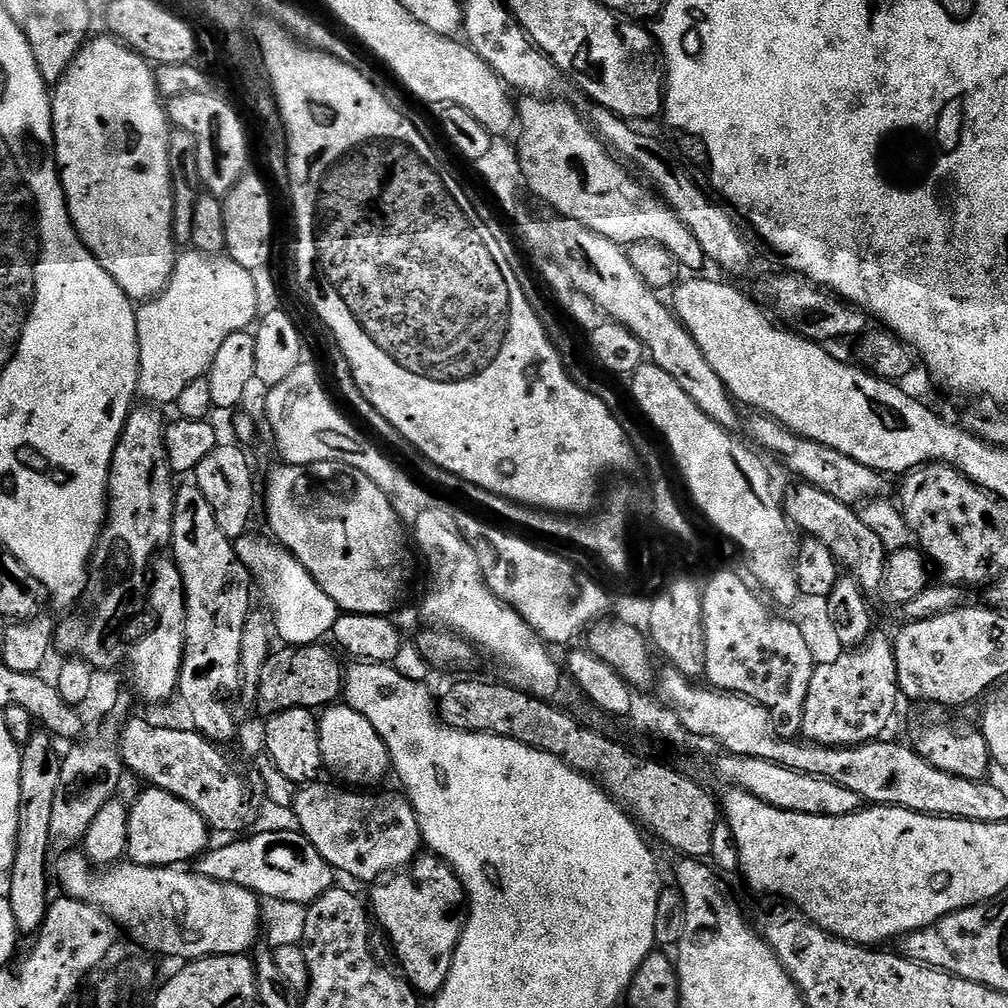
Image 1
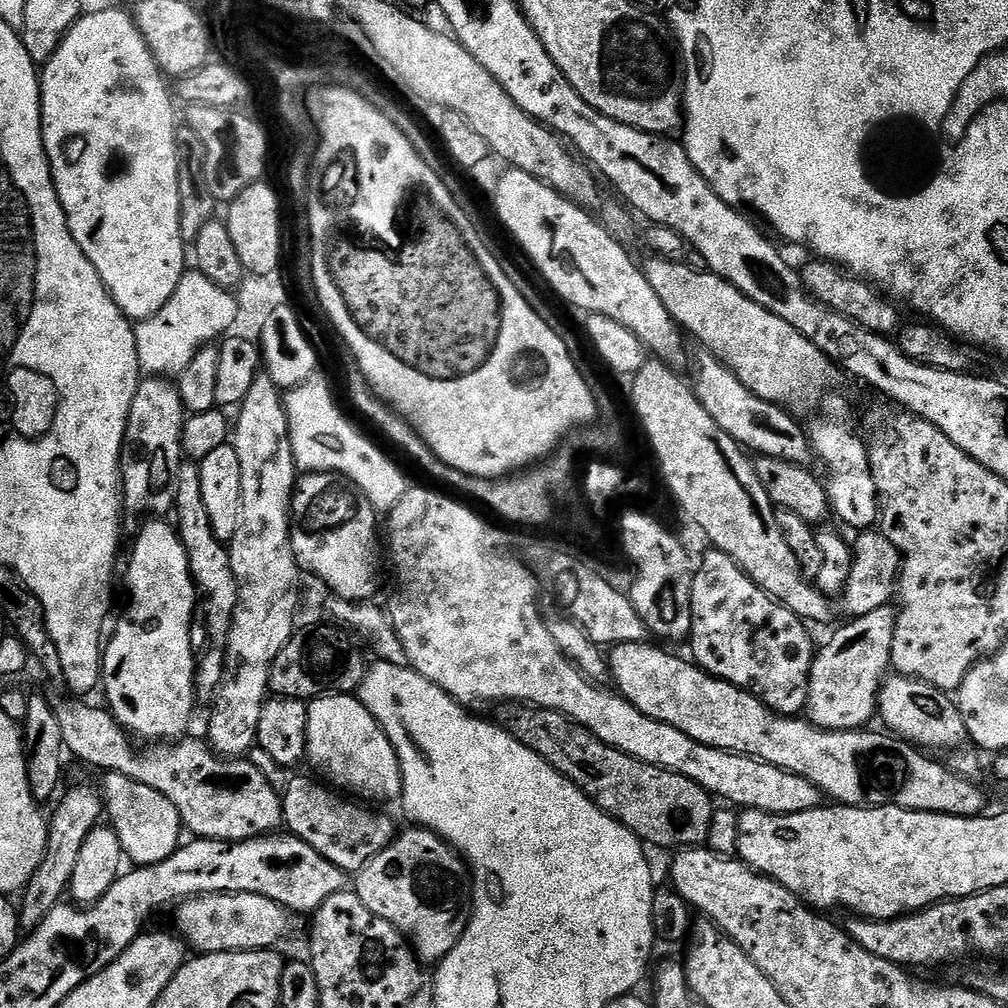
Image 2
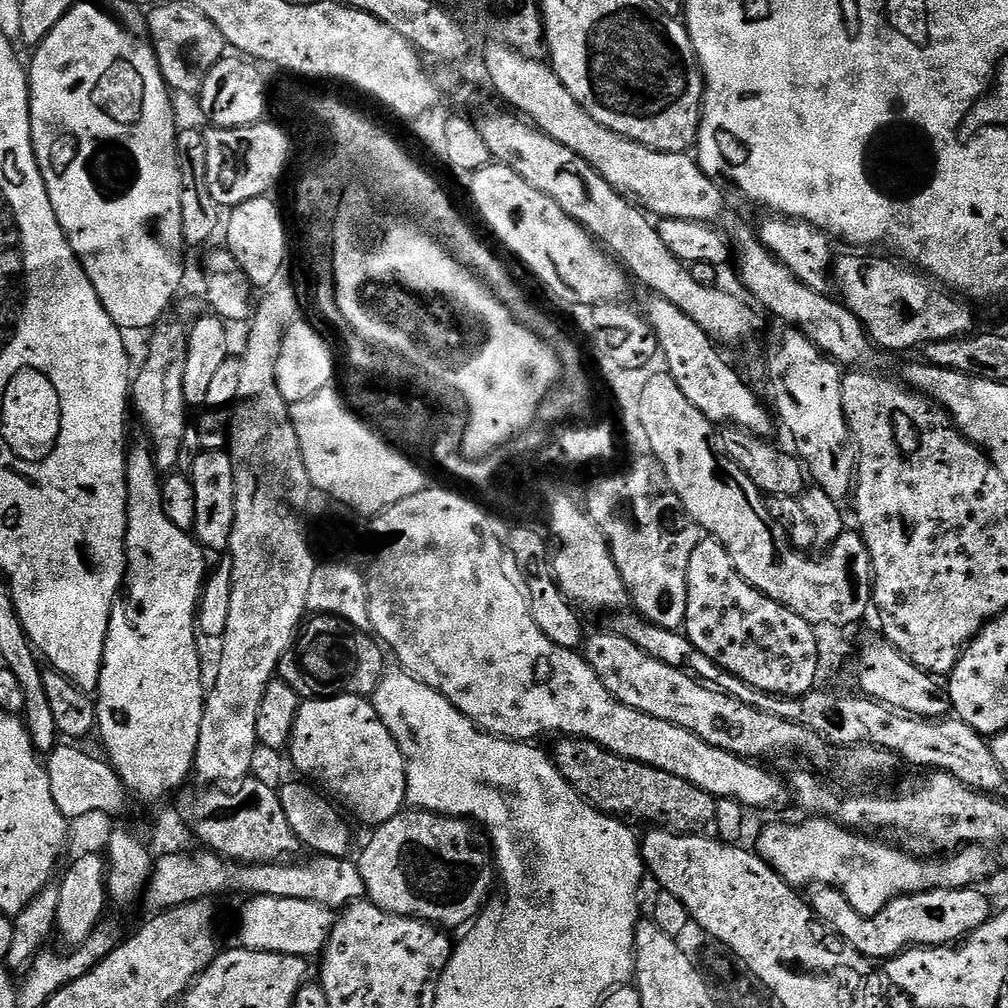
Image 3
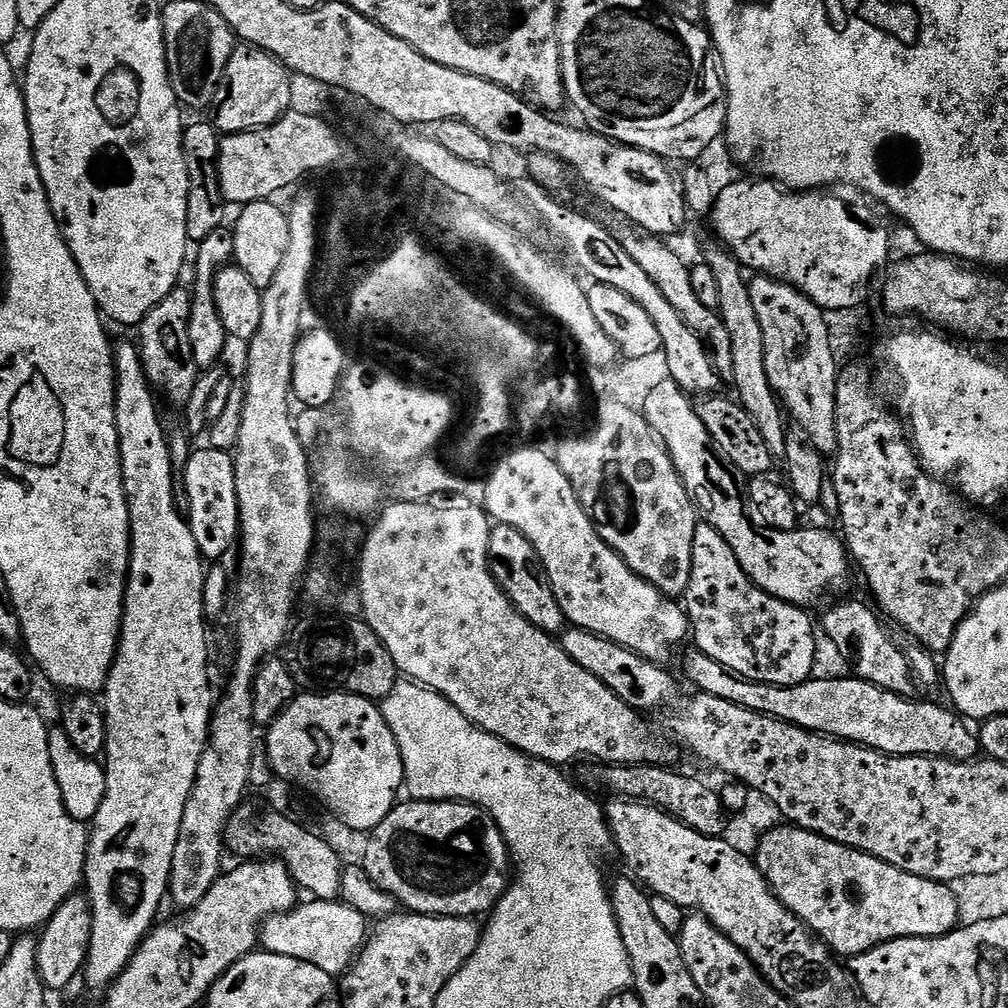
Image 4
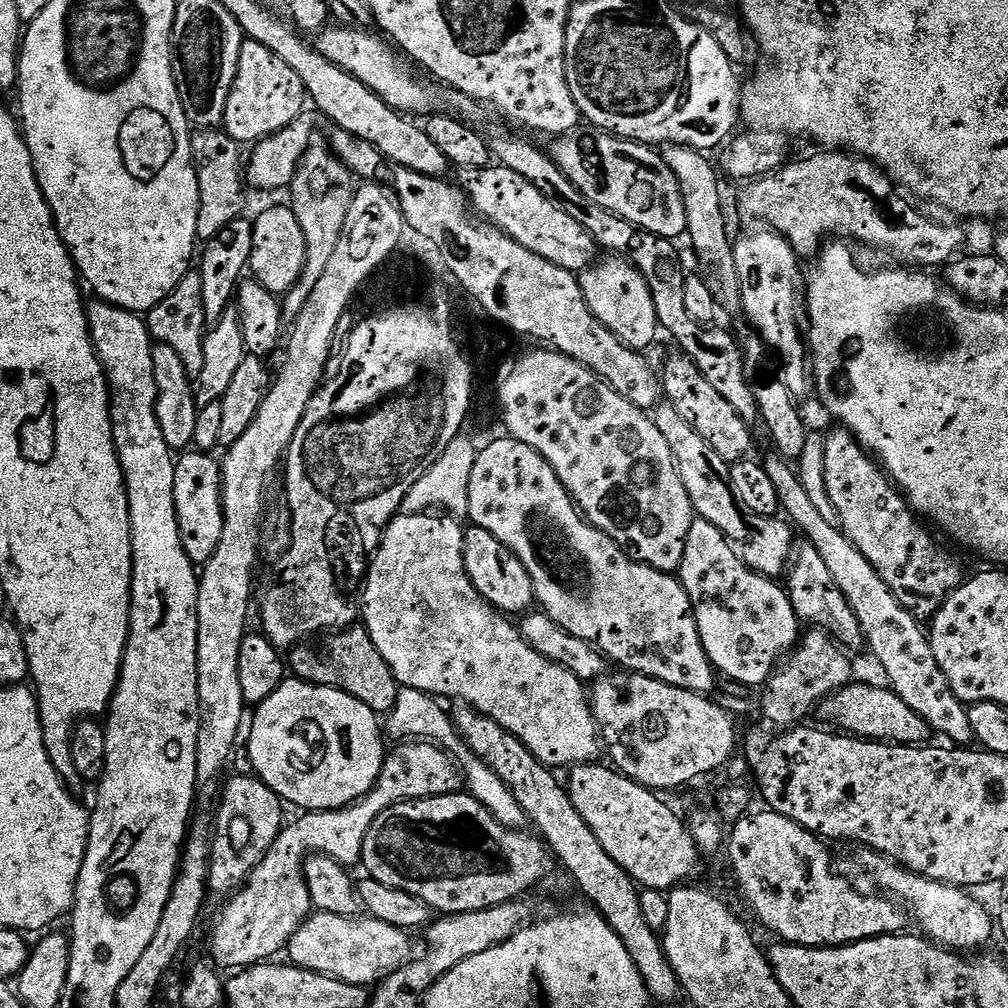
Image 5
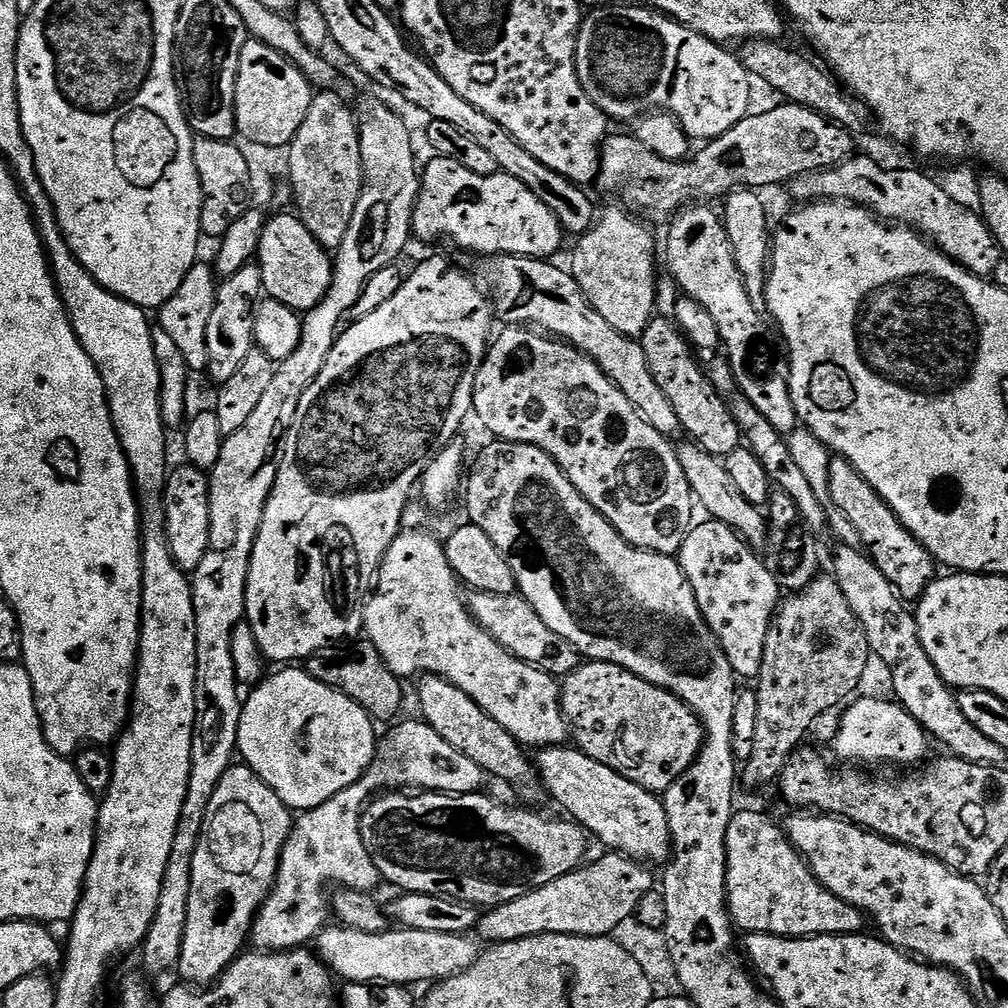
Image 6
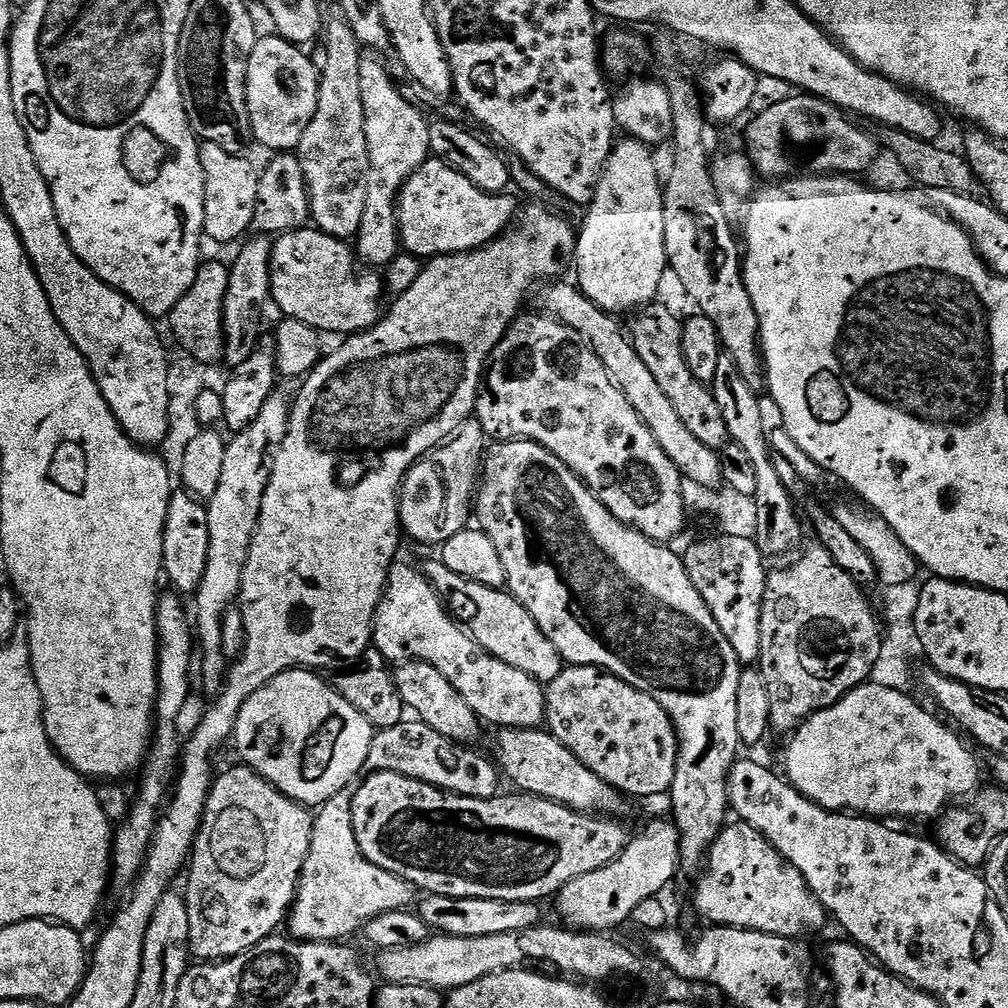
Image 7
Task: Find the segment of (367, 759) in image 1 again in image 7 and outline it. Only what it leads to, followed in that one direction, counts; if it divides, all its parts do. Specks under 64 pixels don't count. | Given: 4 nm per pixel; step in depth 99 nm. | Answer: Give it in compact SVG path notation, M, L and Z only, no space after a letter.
M289 670L275 676L244 703L238 714L234 745L240 751L239 759L273 784L283 796L289 796L297 804L319 806L334 798L334 794L345 791L364 772L373 735L371 722L362 718L362 714L315 671Z

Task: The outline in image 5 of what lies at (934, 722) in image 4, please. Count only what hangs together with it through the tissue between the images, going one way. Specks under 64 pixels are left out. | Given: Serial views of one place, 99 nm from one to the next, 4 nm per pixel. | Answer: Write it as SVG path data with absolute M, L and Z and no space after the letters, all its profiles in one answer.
M853 682L844 688L833 692L818 705L818 713L825 720L825 725L839 730L849 736L855 736L862 740L875 740L890 744L907 744L909 746L920 746L930 736L930 729L921 715L914 714L902 698L892 691L891 687L875 688L872 684L859 684Z

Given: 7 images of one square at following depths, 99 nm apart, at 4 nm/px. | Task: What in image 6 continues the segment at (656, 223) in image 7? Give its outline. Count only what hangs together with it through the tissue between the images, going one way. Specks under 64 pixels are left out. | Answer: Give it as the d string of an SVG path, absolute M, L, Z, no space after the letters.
M623 207L603 209L592 229L575 241L570 271L584 297L618 334L638 338L654 318L658 271L653 229Z

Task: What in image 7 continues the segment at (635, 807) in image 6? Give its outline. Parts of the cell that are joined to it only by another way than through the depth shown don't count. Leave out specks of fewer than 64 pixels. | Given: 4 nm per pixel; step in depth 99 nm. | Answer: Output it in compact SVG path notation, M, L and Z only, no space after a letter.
M501 728L495 733L495 763L501 773L517 784L521 793L530 796L541 796L553 800L576 812L589 814L620 814L626 803L625 797L606 783L594 770L590 770L562 742L558 742L552 733L540 728Z

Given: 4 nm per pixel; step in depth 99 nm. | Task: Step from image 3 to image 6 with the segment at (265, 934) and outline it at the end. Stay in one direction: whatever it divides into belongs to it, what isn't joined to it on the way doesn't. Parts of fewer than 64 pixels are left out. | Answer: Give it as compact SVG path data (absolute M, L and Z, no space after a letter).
M325 927L320 933L318 955L341 981L353 984L413 986L412 984L420 984L423 980L449 980L464 972L482 955L481 945L468 934L433 934L430 930L402 927L382 934L362 934L362 930L332 927Z

